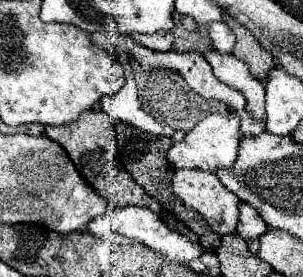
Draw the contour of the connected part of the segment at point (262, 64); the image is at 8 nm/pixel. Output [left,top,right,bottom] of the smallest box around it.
[224,16,276,80]

